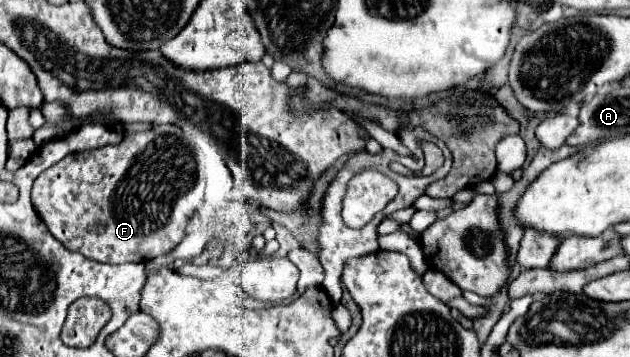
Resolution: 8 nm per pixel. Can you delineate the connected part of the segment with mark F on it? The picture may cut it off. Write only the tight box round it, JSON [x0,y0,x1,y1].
[31,125,205,263]

